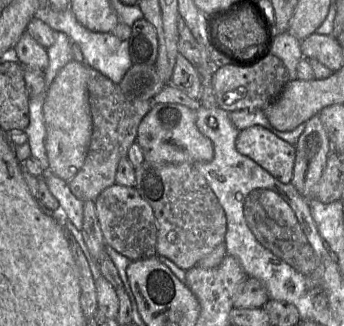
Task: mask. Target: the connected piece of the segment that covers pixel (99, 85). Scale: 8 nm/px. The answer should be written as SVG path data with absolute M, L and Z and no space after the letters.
M88 67L88 94L93 120L92 137L84 165L68 182L73 195L82 202L95 201L101 192L115 184L118 164L127 157L136 141L140 122L154 105L152 99L127 98L119 84L92 67Z

